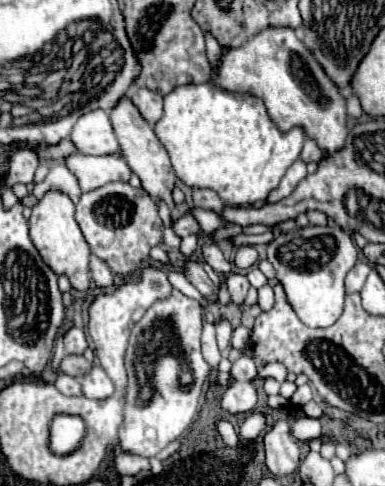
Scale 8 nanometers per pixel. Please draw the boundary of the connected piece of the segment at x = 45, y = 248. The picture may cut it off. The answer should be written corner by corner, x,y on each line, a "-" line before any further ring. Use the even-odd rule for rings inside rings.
46,193
44,199
32,207
32,217
30,217
30,239
34,247
38,249
42,261
56,273
56,275
66,275
72,283
74,289
86,291
90,289
90,247
84,241
80,227
76,225
74,219
74,203
70,197
64,197
64,193

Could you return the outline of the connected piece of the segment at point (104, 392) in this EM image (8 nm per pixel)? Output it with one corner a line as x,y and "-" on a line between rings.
94,365
88,375
80,379
84,395
90,399
106,399
114,393
114,383
106,375
106,371
100,365

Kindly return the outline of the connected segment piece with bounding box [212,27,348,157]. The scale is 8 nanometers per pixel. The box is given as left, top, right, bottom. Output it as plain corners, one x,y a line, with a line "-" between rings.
268,27
252,37
246,47
226,51
220,69
212,75
212,81
226,91
250,93
258,97
282,133
290,131
292,127
302,127
306,137
318,143
324,157
342,151
348,135
346,97
342,95
340,87
324,73
322,65
296,37
296,33
292,29

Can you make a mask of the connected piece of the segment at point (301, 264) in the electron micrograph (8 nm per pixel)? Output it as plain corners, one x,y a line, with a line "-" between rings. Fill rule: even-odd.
338,225
308,227
278,235
268,243
268,261
274,265
276,279
282,283
292,309
308,327
328,327
342,315
344,277
356,265
358,249
-
296,239
304,239
306,243
294,245

